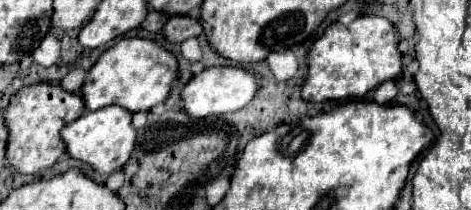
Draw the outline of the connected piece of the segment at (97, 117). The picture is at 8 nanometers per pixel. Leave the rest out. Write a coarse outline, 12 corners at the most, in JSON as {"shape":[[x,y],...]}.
{"shape":[[88,110],[62,128],[66,152],[102,174],[136,144],[132,112]]}

